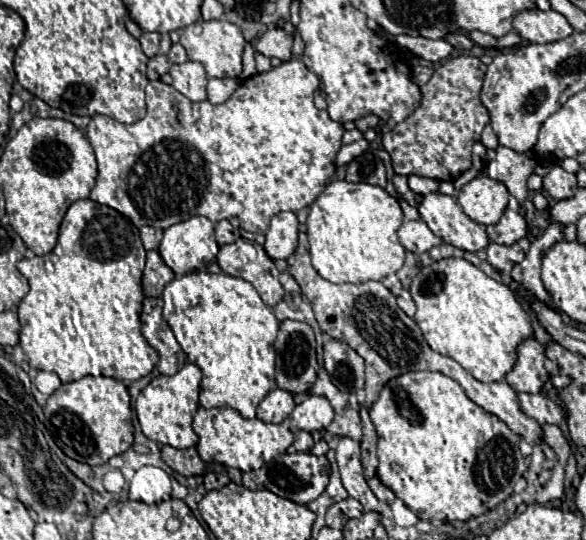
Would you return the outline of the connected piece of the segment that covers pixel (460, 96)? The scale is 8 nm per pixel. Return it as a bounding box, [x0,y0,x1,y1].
[383,55,489,181]

